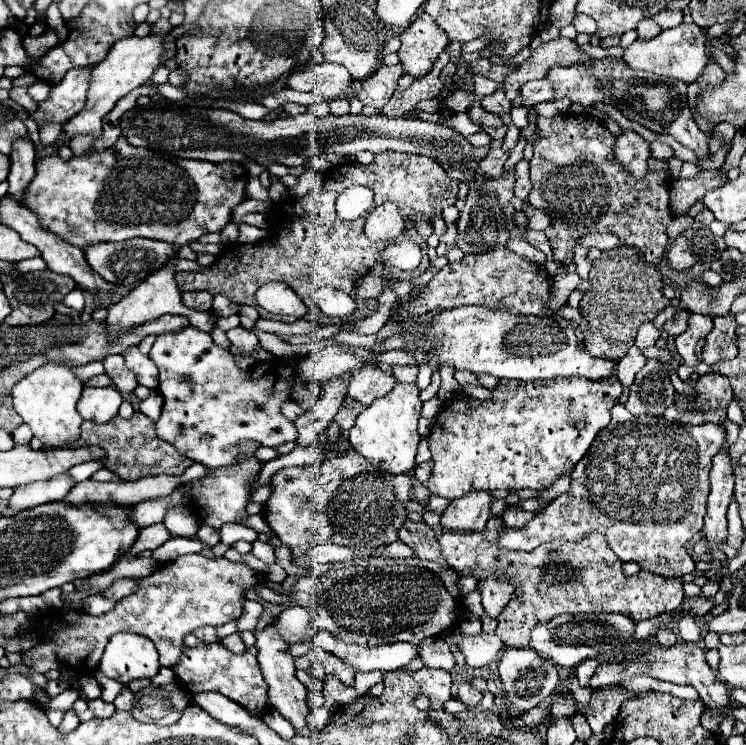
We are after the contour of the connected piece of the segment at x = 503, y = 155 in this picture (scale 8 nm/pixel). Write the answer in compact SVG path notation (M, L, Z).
M504 146L490 148L486 158L480 162L480 170L484 170L484 174L502 174L504 172L504 162L508 160L508 154L510 152Z

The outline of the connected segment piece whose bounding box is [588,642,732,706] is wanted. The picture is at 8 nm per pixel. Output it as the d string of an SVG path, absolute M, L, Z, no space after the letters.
M680 642L672 648L662 648L660 645L653 645L650 650L631 661L622 662L602 662L598 666L598 670L594 672L594 676L588 682L588 688L596 690L602 686L612 686L612 684L620 684L624 678L632 678L632 676L648 675L660 681L671 682L677 685L694 686L700 694L700 700L706 706L728 706L730 696L728 696L728 686L724 686L724 682L714 682L714 674L706 662L706 654L698 644L690 644L690 642Z

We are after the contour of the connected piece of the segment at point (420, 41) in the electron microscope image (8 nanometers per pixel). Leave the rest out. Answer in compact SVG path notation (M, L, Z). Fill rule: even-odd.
M422 12L402 34L402 46L398 50L404 72L422 78L430 72L438 54L448 46L448 36L440 30L432 16Z

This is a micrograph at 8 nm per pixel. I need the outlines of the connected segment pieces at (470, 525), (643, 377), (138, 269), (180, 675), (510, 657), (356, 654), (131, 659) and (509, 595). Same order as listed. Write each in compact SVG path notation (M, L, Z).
M474 490L464 494L458 500L452 500L450 506L446 508L446 512L442 514L440 524L444 524L444 528L448 530L484 530L490 516L492 516L492 492L488 490Z
M648 360L636 374L628 402L624 406L634 416L662 416L664 408L674 403L674 393L670 372L665 369L664 364L658 360Z
M136 238L136 240L128 240L128 242L108 242L108 244L104 242L100 246L88 246L84 250L84 256L86 256L86 262L90 264L90 268L98 276L102 276L106 282L140 282L140 278L144 278L144 274L148 274L148 270L154 270L156 266L160 266L160 262L164 262L164 258L168 258L168 254L172 254L172 250L176 250L176 248L166 242Z
M220 642L200 644L198 648L186 648L180 658L180 664L176 664L172 670L174 670L176 678L182 684L186 684L186 688L194 694L216 690L216 692L224 694L226 698L244 706L244 710L248 710L248 714L252 714L256 718L262 718L264 712L270 708L268 684L262 678L256 656L252 656L248 652L234 654L228 648L224 648Z
M506 648L500 658L498 672L500 672L500 680L504 684L504 694L506 694L506 700L508 700L512 714L524 714L530 708L538 706L560 684L558 666L548 660L542 662L542 658L532 648Z
M318 632L314 636L316 644L330 652L330 648L348 664L352 664L356 670L380 670L390 672L408 666L414 658L418 658L420 648L410 642L396 642L396 644L384 644L384 646L360 646L354 642L342 642L330 644L330 632Z
M114 634L100 658L100 670L122 684L136 678L152 678L160 670L158 652L154 644L136 634Z
M492 574L478 582L478 592L482 594L484 612L492 618L498 618L504 606L514 598L514 584L504 576Z

